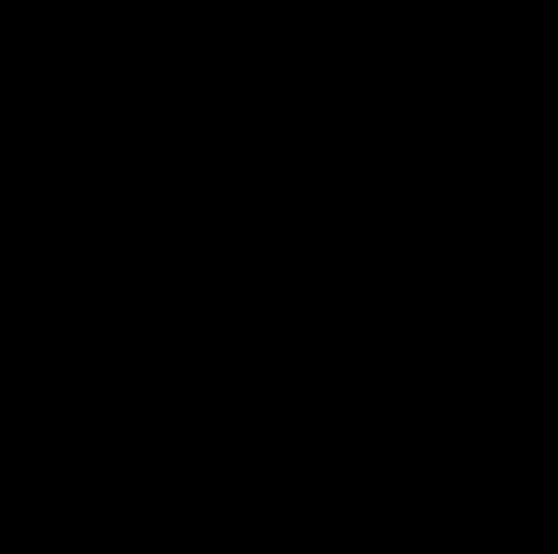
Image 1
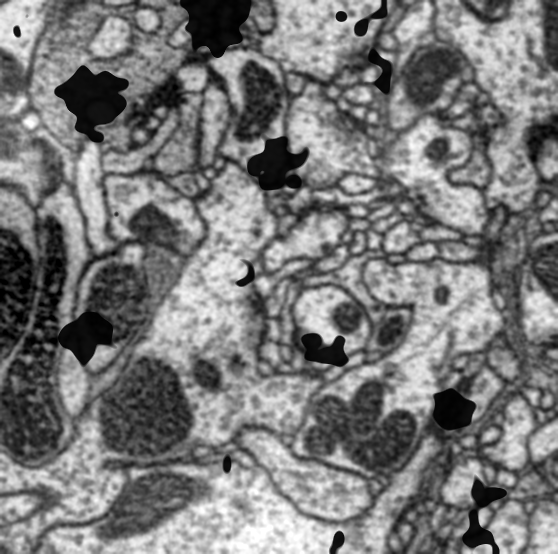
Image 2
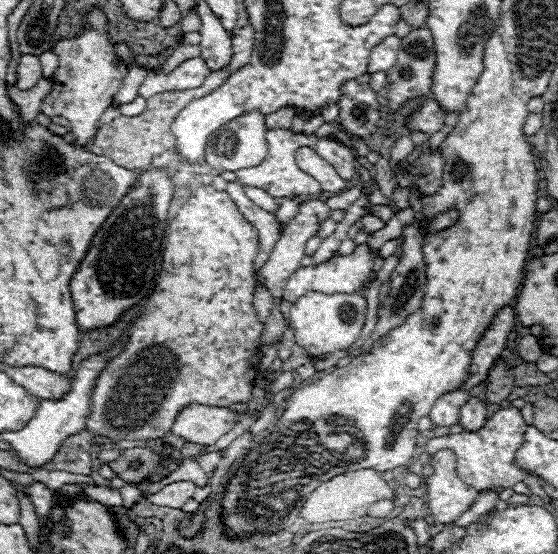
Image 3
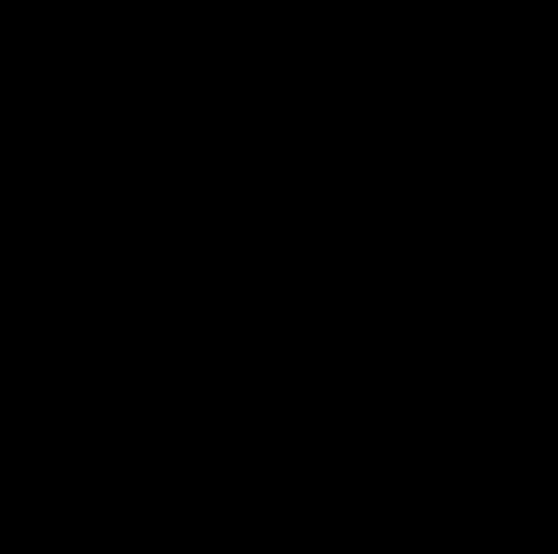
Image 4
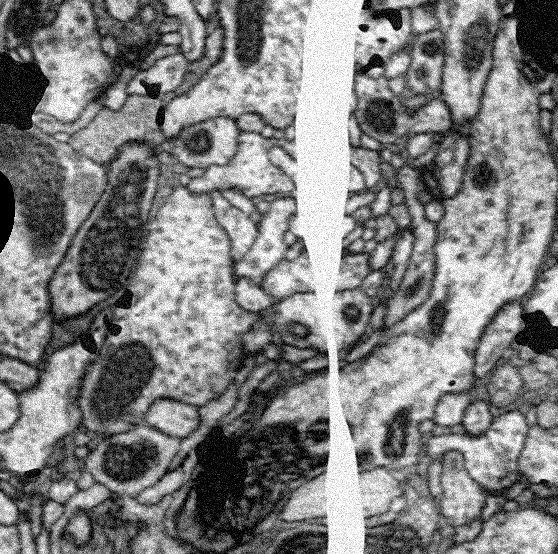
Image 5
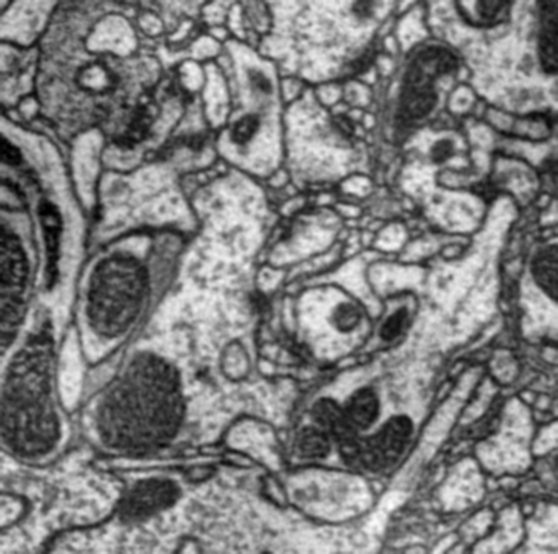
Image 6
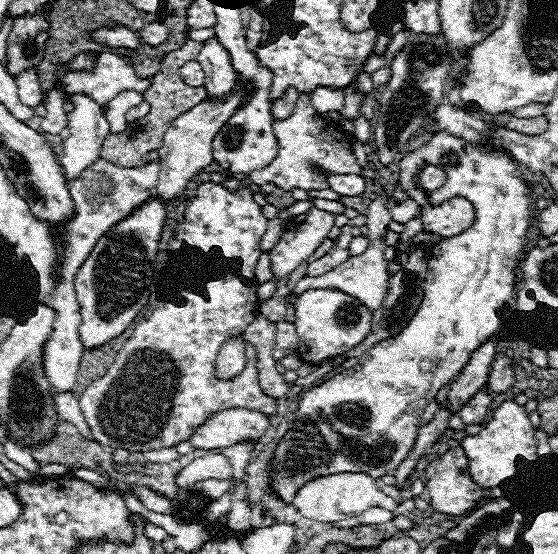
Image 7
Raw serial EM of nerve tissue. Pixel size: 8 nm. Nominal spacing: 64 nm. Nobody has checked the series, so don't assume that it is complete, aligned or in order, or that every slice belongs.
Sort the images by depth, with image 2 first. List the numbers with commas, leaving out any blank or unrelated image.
2, 6, 7, 3, 5

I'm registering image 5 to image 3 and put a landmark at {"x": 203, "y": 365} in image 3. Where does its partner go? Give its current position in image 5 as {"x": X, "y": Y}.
{"x": 179, "y": 364}

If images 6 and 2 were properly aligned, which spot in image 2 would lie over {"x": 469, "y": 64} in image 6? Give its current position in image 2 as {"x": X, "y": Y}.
{"x": 469, "y": 64}

